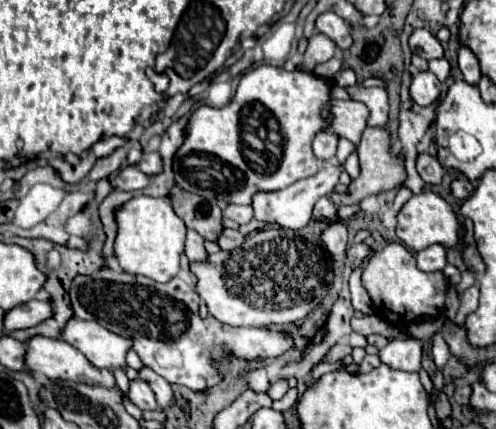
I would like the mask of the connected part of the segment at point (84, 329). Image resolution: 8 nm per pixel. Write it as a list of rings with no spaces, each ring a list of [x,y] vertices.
[[[71,318],[63,330],[63,340],[75,346],[85,354],[85,358],[97,366],[107,370],[125,370],[125,356],[133,342],[129,338],[111,334],[109,330],[103,330],[97,322],[87,322],[79,318]]]

